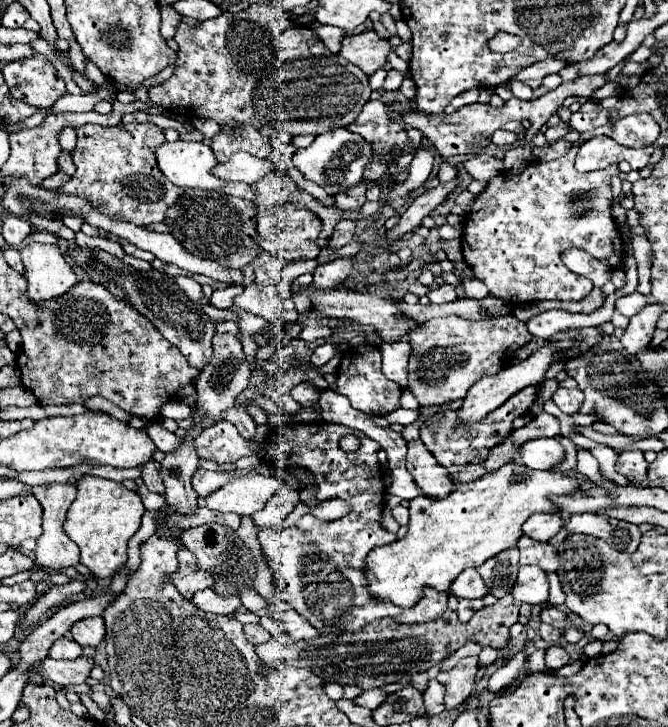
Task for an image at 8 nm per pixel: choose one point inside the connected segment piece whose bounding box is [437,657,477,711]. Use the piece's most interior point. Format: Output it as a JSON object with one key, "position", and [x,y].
{"position":[459,682]}

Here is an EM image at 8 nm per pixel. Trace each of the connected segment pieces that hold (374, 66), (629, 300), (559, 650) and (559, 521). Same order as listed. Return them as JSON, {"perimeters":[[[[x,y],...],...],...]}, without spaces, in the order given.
{"perimeters":[[[[363,31],[359,35],[345,37],[339,55],[357,65],[363,73],[373,75],[387,63],[389,49],[387,39],[381,39],[375,31]]],[[[635,292],[619,298],[615,303],[615,308],[625,317],[631,318],[634,312],[638,312],[642,306],[646,306],[647,304],[648,301],[645,299],[645,296]]],[[[553,645],[553,647],[545,649],[545,661],[547,661],[547,669],[549,671],[557,671],[557,669],[569,665],[571,657],[561,645]]],[[[533,513],[525,523],[523,523],[523,533],[535,541],[549,541],[559,533],[563,527],[563,517],[559,513]]]]}

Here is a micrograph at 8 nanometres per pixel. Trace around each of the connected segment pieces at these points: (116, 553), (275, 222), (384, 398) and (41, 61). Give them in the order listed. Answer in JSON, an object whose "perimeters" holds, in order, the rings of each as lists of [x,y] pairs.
{"perimeters":[[[[81,477],[77,481],[77,497],[67,511],[65,533],[81,549],[81,563],[99,579],[107,579],[115,569],[127,561],[127,543],[139,531],[145,507],[135,491],[129,491],[123,483],[101,479],[101,477]]],[[[275,171],[267,173],[263,179],[257,181],[257,185],[253,185],[255,191],[255,207],[257,207],[257,245],[261,249],[265,249],[271,255],[277,255],[281,261],[291,263],[291,261],[301,261],[301,259],[315,259],[321,251],[321,247],[317,245],[319,233],[321,233],[321,219],[311,213],[309,209],[301,209],[291,205],[289,195],[281,189],[281,185],[275,185]]],[[[357,345],[341,355],[341,365],[337,369],[337,381],[329,385],[333,391],[345,395],[351,401],[353,409],[359,409],[369,415],[387,415],[395,409],[399,409],[399,397],[403,389],[389,381],[381,373],[381,357],[379,357],[379,347],[377,345]]],[[[41,53],[11,61],[3,65],[1,71],[5,75],[5,83],[11,89],[11,95],[27,105],[47,109],[65,93],[63,77]]]]}

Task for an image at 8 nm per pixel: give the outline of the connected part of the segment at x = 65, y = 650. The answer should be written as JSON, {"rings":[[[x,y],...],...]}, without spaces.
{"rings":[[[59,637],[49,649],[49,657],[53,659],[73,659],[73,657],[79,657],[81,653],[83,653],[83,647],[77,641],[69,641],[65,637]]]}

